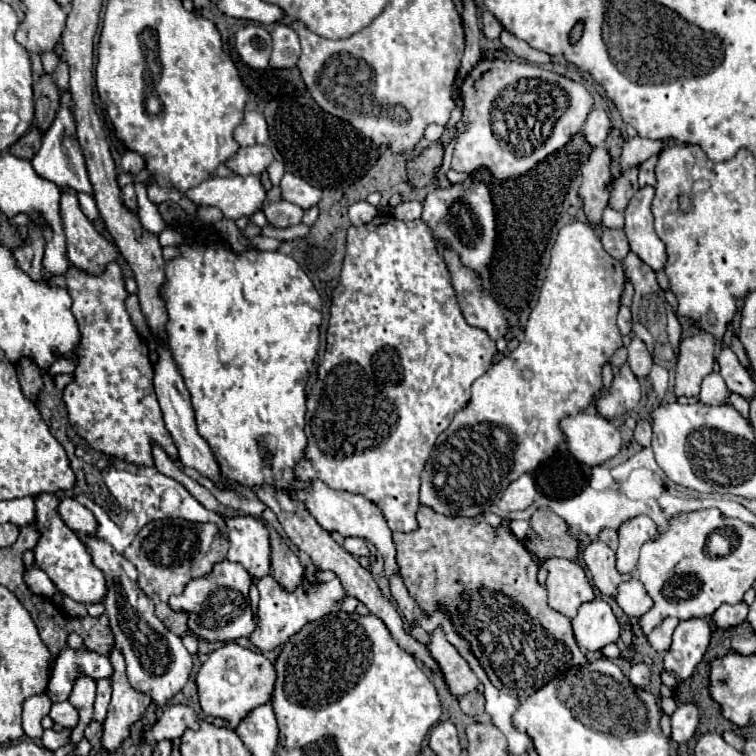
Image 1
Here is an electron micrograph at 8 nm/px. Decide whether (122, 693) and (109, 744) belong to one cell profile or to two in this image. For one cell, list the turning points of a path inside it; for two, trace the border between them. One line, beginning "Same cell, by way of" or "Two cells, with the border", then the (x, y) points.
Same cell, by way of (123, 719)

